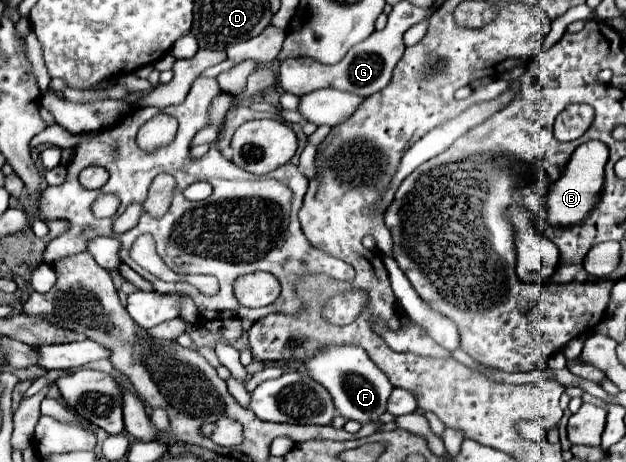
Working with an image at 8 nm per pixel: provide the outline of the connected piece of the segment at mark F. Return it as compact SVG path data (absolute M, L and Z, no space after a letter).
M326 346L302 364L306 372L330 392L336 412L346 420L374 422L380 414L386 412L386 400L394 386L382 374L382 370L370 360L366 350L358 346Z

